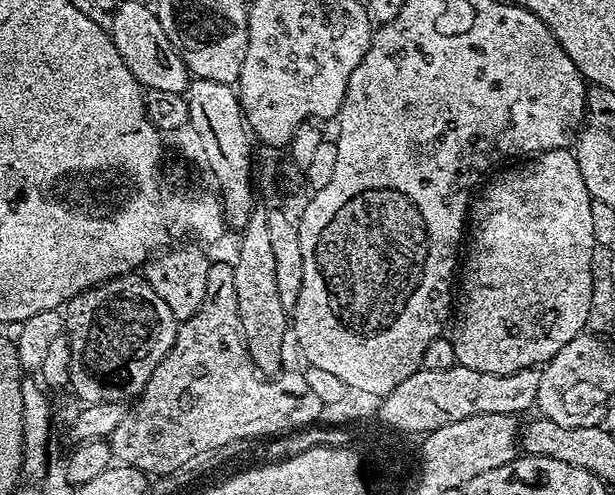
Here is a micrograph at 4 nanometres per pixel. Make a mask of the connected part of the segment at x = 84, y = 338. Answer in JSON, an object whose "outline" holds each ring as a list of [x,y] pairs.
{"outline":[[[139,273],[120,274],[117,278],[111,278],[105,282],[99,282],[96,286],[89,286],[80,294],[75,294],[66,304],[63,311],[64,324],[68,335],[68,343],[70,344],[70,390],[81,403],[91,404],[94,402],[122,402],[131,403],[133,400],[143,395],[146,384],[150,380],[150,376],[154,372],[154,368],[158,368],[158,364],[166,356],[166,352],[170,352],[170,348],[176,339],[176,327],[178,320],[174,316],[174,312],[170,312],[170,308],[166,308],[166,300],[162,300],[162,296],[158,296],[158,292],[154,292],[154,288],[150,288],[150,284]]]}

